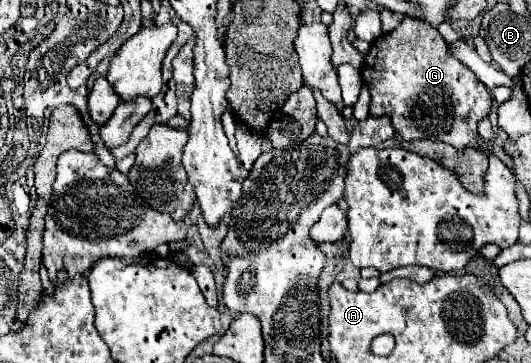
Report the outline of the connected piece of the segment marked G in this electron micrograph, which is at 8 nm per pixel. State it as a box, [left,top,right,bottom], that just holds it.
[361,17,491,149]

